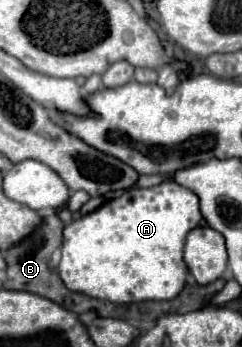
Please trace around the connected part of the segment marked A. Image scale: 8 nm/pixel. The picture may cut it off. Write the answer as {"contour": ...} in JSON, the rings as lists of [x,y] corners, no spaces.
{"contour":[[[163,182],[153,188],[131,188],[119,198],[107,200],[95,212],[81,216],[63,230],[61,262],[57,272],[65,286],[73,292],[109,300],[109,302],[143,302],[143,300],[171,300],[185,284],[187,266],[183,262],[183,244],[191,228],[201,222],[199,196],[177,182]]]}

